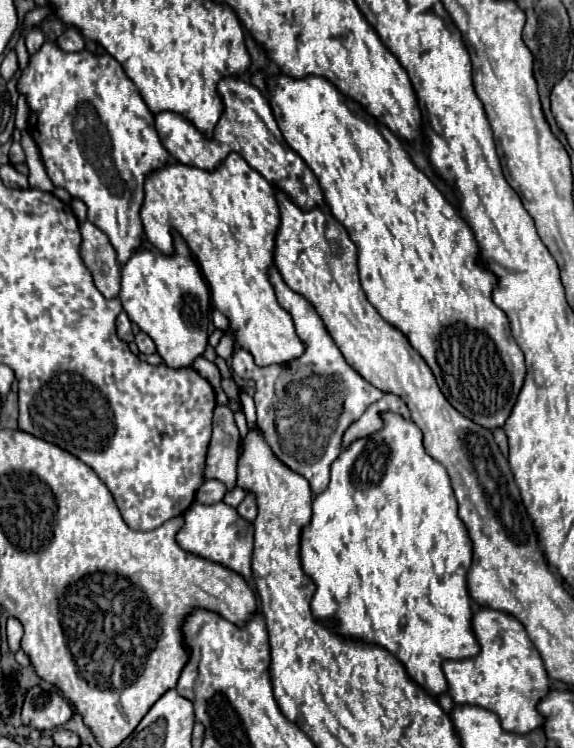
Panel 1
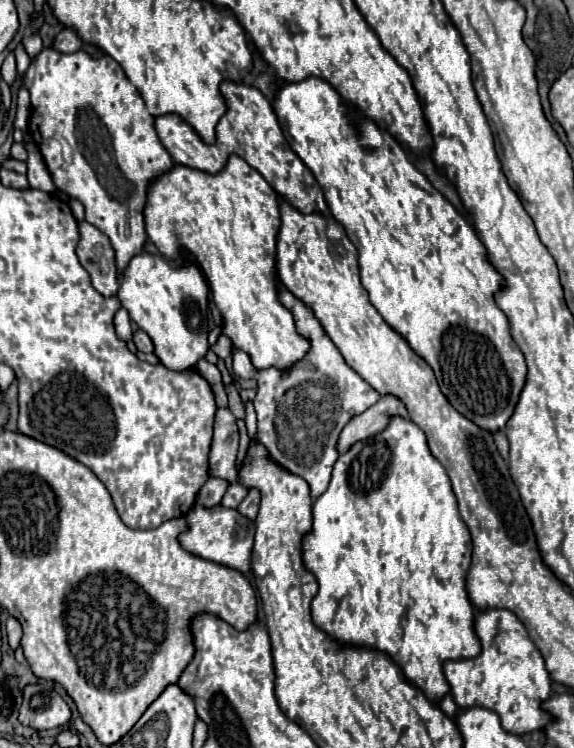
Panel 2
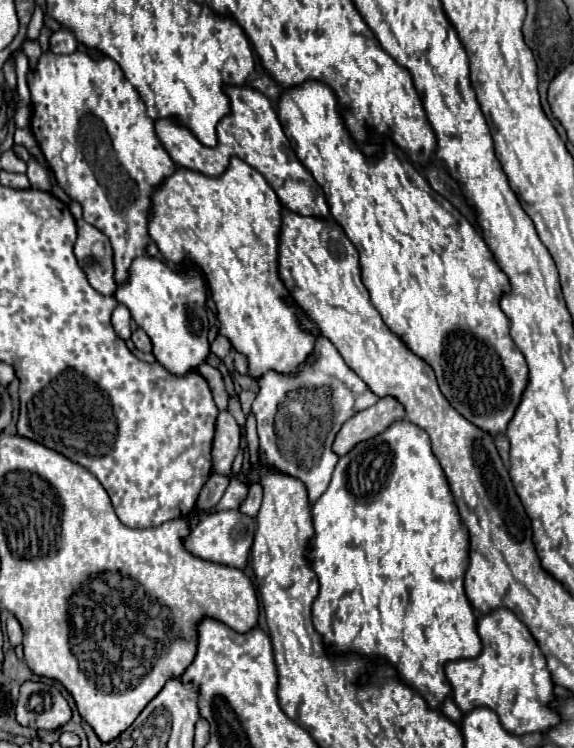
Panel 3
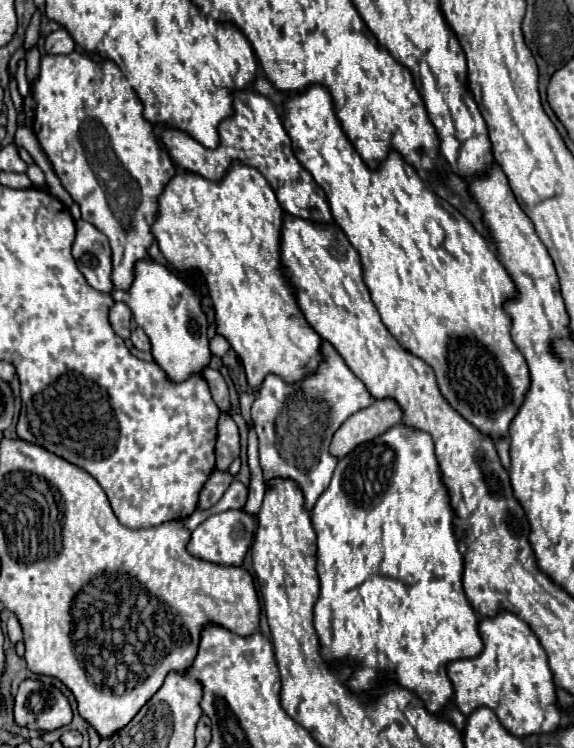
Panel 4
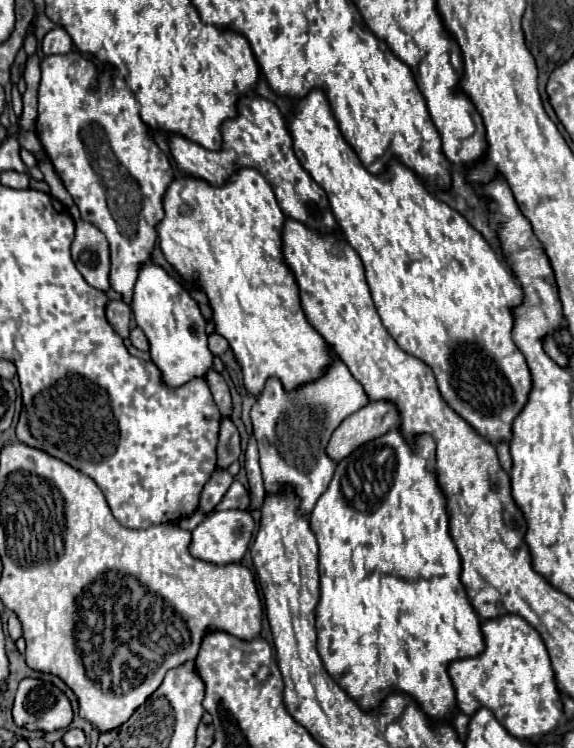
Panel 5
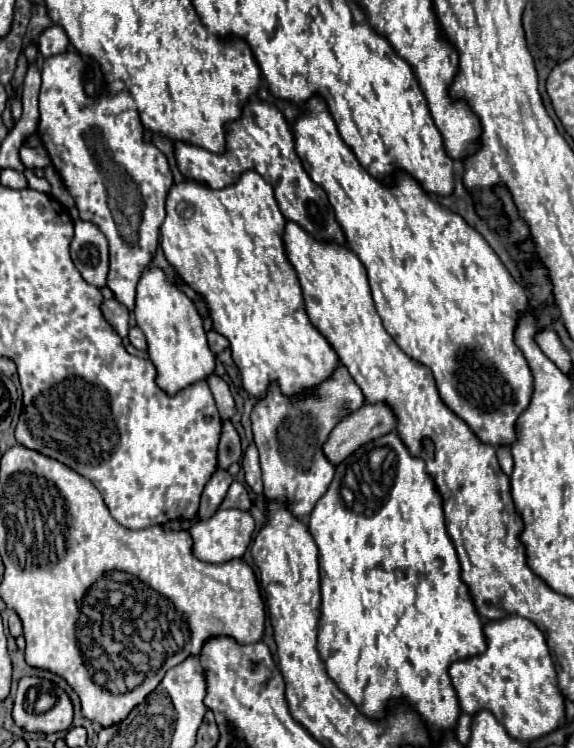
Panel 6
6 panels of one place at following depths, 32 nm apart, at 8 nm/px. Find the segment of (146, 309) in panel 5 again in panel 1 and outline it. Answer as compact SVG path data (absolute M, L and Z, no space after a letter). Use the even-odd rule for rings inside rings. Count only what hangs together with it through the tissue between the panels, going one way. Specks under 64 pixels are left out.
M170 230L174 238L174 252L162 254L158 250L136 250L130 260L122 266L122 290L120 290L120 302L124 312L128 314L130 322L134 322L142 332L146 332L158 348L158 354L164 358L164 362L170 368L186 368L198 358L206 344L208 344L208 308L210 308L210 292L208 286L196 266L196 262L190 256L190 250L182 236L176 230Z

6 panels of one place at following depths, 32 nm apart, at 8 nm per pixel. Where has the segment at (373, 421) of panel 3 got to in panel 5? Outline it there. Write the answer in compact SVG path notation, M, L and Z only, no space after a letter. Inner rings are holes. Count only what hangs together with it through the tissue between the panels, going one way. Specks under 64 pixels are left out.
M370 402L366 408L360 408L336 428L328 444L328 456L340 462L350 452L354 452L354 448L386 434L390 428L396 428L398 424L400 412L392 402Z

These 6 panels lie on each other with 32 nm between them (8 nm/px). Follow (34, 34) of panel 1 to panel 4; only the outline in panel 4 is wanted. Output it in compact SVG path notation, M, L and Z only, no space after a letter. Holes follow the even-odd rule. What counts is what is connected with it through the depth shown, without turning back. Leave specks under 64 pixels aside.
M38 46L26 50L26 62L28 62L28 82L34 82L34 76L38 76L38 60L40 60Z

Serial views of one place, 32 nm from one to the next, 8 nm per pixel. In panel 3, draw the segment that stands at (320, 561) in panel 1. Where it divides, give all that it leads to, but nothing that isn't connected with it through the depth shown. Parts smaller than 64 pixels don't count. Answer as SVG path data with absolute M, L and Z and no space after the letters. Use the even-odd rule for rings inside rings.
M396 420L382 434L356 444L348 454L340 456L328 490L312 504L312 522L314 522L314 538L308 544L306 558L312 564L312 570L316 572L320 582L320 592L312 604L312 620L316 630L324 636L326 644L334 652L358 652L358 654L366 654L372 660L386 660L396 668L402 682L416 688L432 708L440 708L452 690L444 676L444 664L448 661L478 656L482 652L482 642L478 640L478 632L476 632L474 608L464 592L464 574L468 566L468 530L460 520L446 474L440 462L436 460L436 456L432 454L430 438L426 436L426 432L414 426L412 422Z

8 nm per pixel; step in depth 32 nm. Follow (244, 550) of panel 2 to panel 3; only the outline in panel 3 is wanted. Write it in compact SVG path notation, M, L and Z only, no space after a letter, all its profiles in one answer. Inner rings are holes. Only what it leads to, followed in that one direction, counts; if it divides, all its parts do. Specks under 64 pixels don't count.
M220 510L220 512L198 512L198 522L194 530L184 538L184 548L194 556L210 562L218 562L224 566L246 570L248 554L252 548L256 524L252 518L242 516L238 510Z

